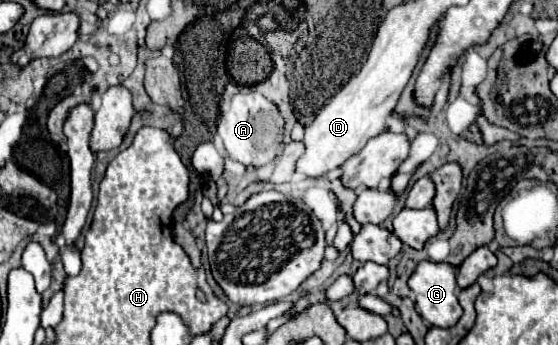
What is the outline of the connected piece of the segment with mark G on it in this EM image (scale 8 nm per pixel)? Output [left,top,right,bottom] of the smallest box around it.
[409,262,463,328]

